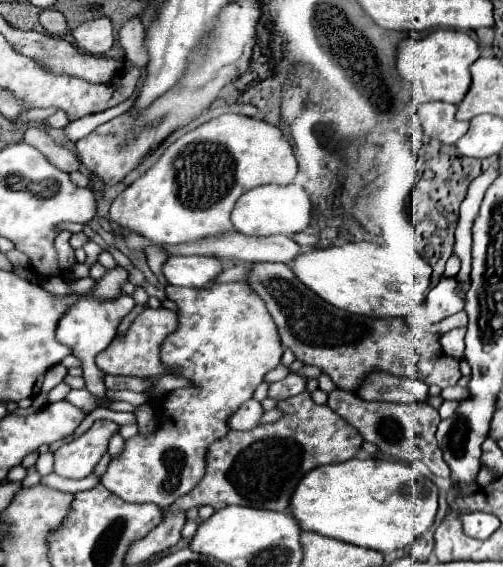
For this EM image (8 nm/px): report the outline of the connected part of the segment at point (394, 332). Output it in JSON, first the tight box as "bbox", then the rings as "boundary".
{"bbox":[247,264,461,392],"boundary":[[[251,264],[247,284],[265,300],[267,310],[279,328],[281,342],[295,352],[297,360],[313,364],[329,374],[341,390],[355,392],[371,368],[419,378],[425,384],[437,384],[439,388],[453,386],[461,378],[459,360],[443,352],[439,334],[429,334],[425,330],[413,334],[405,318],[369,318],[329,306],[309,288],[303,288],[287,264]]]}

